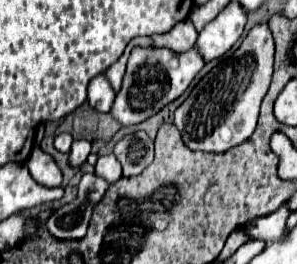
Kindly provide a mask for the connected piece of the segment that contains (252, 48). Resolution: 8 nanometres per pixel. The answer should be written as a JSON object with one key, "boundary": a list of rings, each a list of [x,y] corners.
{"boundary":[[[267,23],[255,25],[235,51],[237,61],[225,61],[223,71],[213,71],[201,89],[201,81],[175,111],[175,127],[191,151],[225,153],[247,141],[257,125],[259,105],[269,89],[274,71],[274,39]]]}

